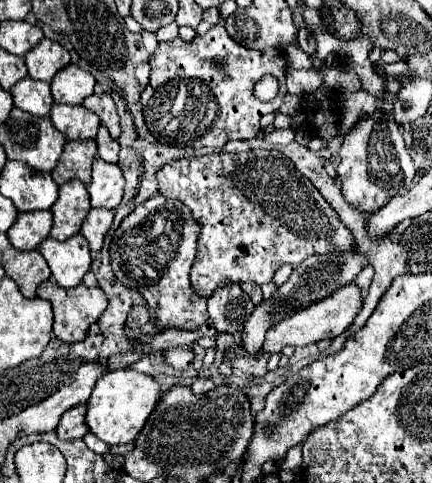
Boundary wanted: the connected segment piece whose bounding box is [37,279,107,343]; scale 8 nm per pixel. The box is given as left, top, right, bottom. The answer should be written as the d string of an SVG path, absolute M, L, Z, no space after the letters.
M51 279L41 283L37 287L37 295L41 299L51 301L53 305L53 313L55 313L55 323L53 323L53 333L57 339L65 341L65 343L77 343L87 335L87 329L91 323L95 323L101 313L107 309L107 295L99 289L99 287L87 287L87 285L77 285L73 289L63 289L57 287L57 283L53 283Z

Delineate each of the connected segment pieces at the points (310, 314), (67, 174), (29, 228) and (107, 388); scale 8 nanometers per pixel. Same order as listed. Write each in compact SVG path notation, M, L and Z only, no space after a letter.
M357 283L341 287L339 291L329 295L327 299L321 299L321 301L313 303L311 307L307 307L303 311L297 311L295 315L287 317L287 319L279 321L275 327L271 327L267 331L267 337L265 337L265 343L263 343L263 353L281 353L281 349L285 345L301 347L301 345L317 343L321 339L333 339L333 337L341 335L355 321L355 315L359 313L359 307L363 307L363 299L365 299L365 291Z
M95 139L67 141L59 157L57 167L51 171L51 177L57 185L63 185L69 179L81 179L85 185L91 183L91 163L97 157Z
M51 211L19 213L13 227L7 231L11 245L19 251L33 251L43 239L49 237L53 227Z
M117 369L117 371L109 371L103 377L97 379L93 393L87 401L87 415L85 415L85 423L89 427L89 431L105 441L107 445L125 445L131 443L137 433L141 431L141 427L145 425L149 413L153 411L155 403L161 397L161 389L157 385L157 381L145 373L133 371L133 369Z

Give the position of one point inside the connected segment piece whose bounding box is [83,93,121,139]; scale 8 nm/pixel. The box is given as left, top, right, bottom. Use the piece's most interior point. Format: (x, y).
(103, 105)

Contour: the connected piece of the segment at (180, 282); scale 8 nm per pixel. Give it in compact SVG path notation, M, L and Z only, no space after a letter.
M161 193L153 195L151 199L141 203L131 215L127 215L113 235L113 241L111 241L113 273L129 289L141 291L141 295L147 299L147 305L153 309L155 319L161 327L195 331L209 319L207 297L197 295L195 289L191 287L191 279L189 279L189 271L191 271L191 265L193 265L195 253L197 253L197 237L199 237L199 223L195 223L195 219L191 219L191 211L187 211L187 207L183 203L167 199Z

